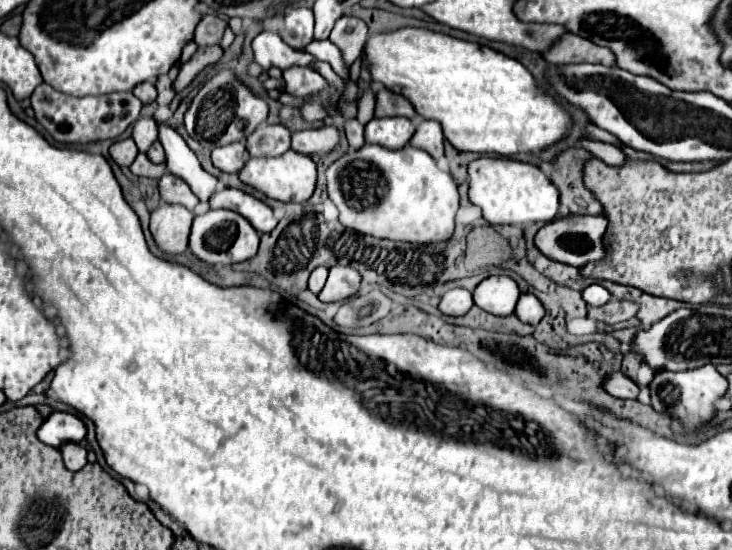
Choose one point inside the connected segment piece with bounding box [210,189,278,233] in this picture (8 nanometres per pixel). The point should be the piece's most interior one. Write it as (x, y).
(260, 216)

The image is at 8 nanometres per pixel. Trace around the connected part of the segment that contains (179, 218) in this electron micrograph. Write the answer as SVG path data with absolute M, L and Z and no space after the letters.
M162 203L150 217L150 233L162 253L182 255L188 247L188 235L194 213L182 205Z

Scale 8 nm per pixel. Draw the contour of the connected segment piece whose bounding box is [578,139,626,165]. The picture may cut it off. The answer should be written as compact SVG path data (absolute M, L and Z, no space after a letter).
M580 139L578 141L586 151L590 151L590 153L594 153L594 157L600 157L602 161L606 161L608 165L620 165L620 163L624 163L624 153L618 149L618 147L614 147L614 145L610 145L610 143L602 143L602 141L590 141L590 139Z

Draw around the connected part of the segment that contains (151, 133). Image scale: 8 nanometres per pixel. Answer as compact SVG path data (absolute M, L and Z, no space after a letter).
M152 117L148 119L138 119L134 123L134 131L132 131L132 139L138 145L140 153L146 153L150 149L150 145L158 139L158 125Z

